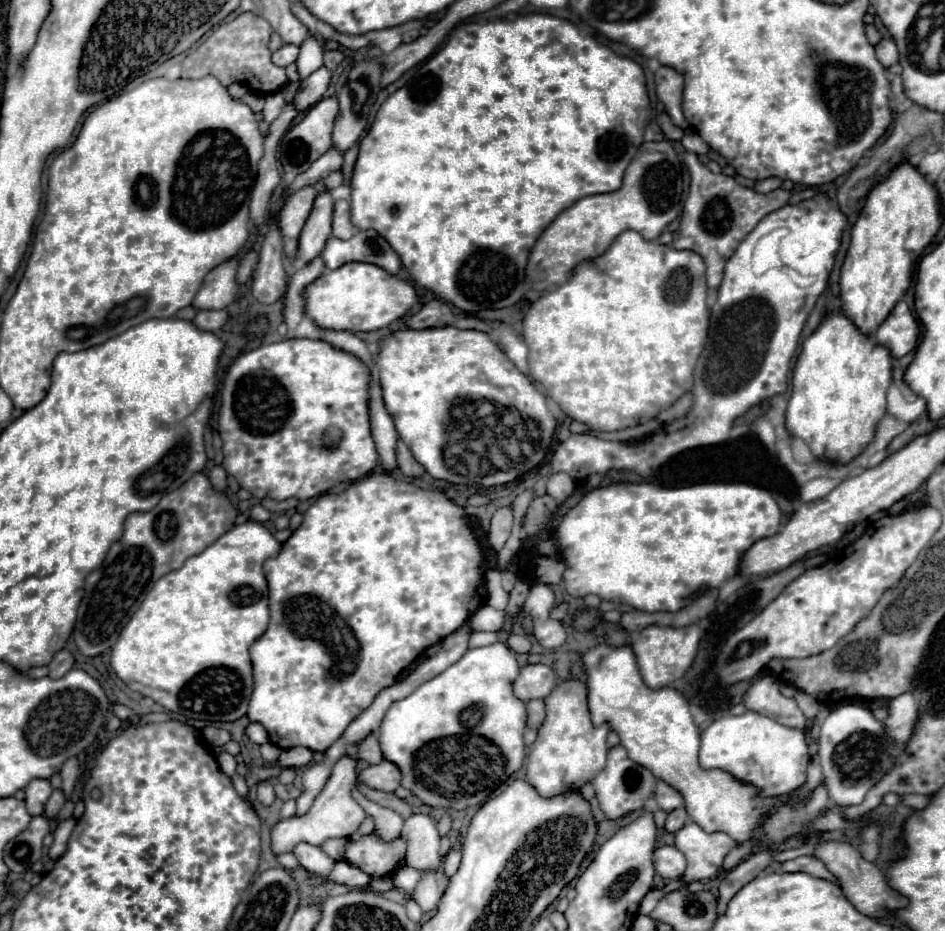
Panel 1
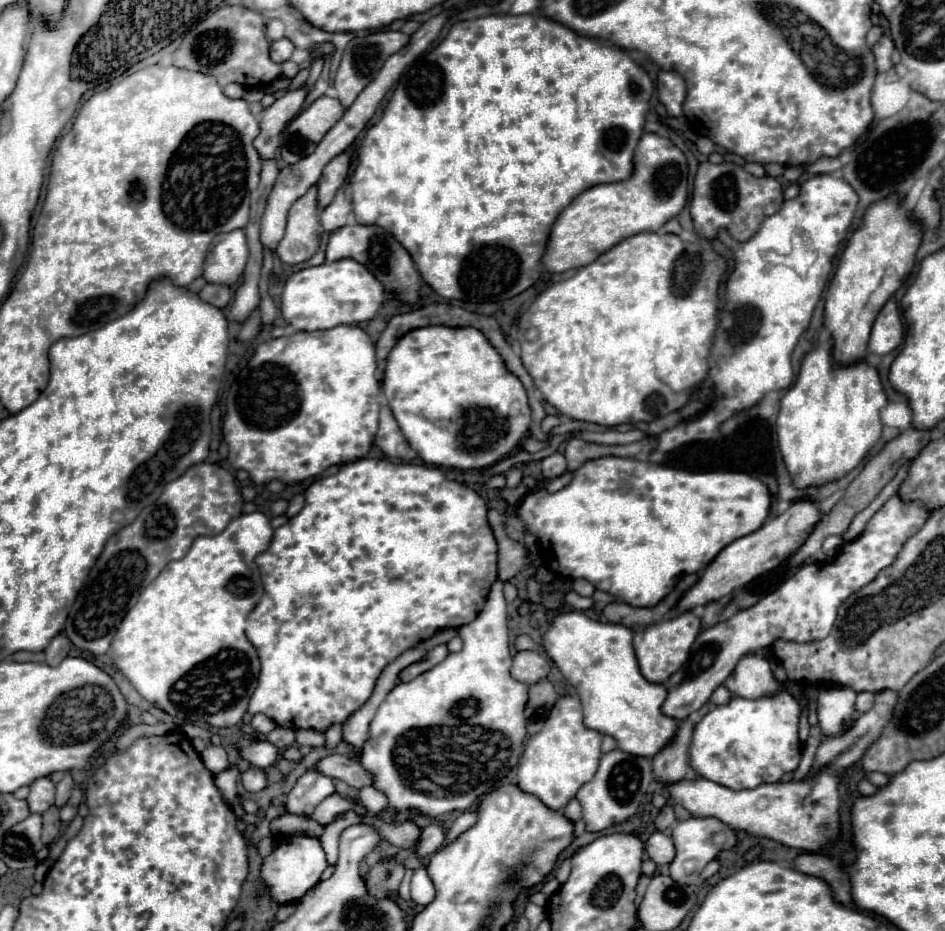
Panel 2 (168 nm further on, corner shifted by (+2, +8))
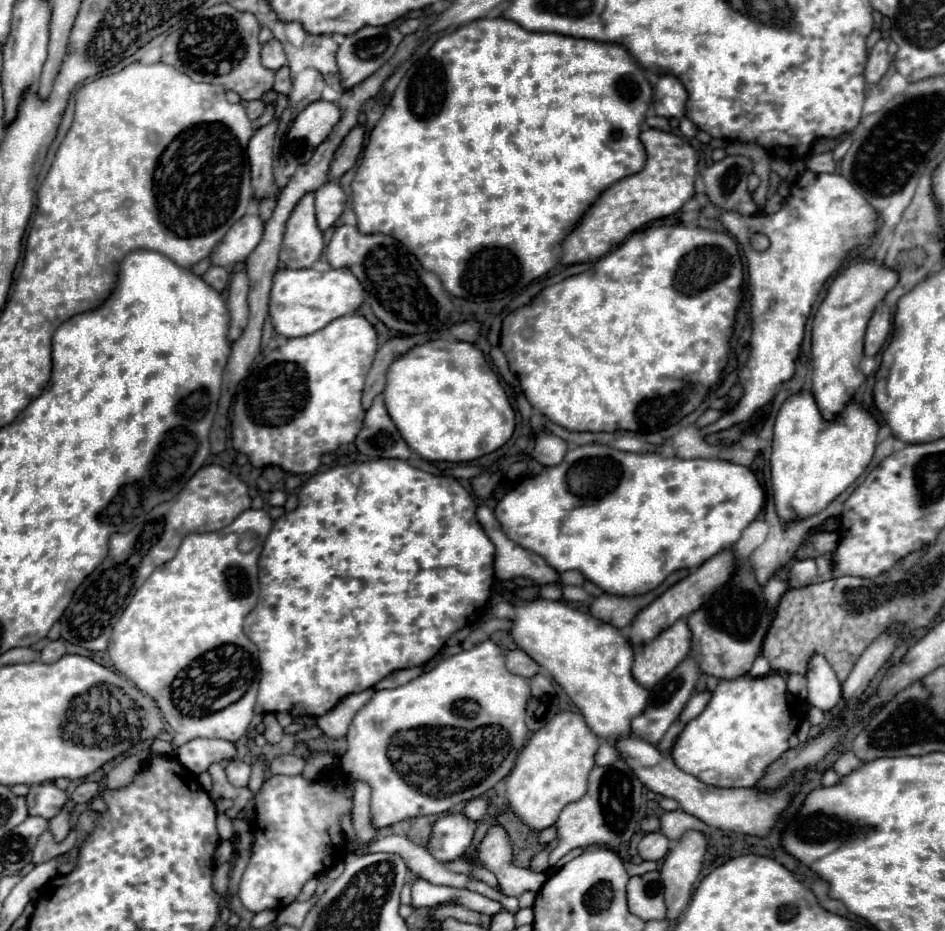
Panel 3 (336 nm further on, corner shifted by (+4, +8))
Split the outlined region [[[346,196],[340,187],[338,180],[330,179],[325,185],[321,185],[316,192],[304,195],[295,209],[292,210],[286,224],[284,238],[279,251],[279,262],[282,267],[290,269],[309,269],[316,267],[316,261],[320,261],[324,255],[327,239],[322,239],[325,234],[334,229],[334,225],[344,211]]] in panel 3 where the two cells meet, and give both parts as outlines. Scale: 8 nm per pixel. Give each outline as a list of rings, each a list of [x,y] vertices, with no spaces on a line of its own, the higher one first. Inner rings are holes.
[[[330,179],[325,185],[321,185],[316,192],[315,215],[319,229],[325,234],[334,229],[334,225],[344,211],[346,196],[340,187],[338,180]]]
[[[314,192],[304,195],[295,209],[292,210],[290,218],[286,224],[284,238],[279,251],[279,262],[282,267],[290,269],[309,269],[316,267],[316,261],[320,261],[324,255],[327,239],[325,233],[319,229],[315,215],[315,197]]]

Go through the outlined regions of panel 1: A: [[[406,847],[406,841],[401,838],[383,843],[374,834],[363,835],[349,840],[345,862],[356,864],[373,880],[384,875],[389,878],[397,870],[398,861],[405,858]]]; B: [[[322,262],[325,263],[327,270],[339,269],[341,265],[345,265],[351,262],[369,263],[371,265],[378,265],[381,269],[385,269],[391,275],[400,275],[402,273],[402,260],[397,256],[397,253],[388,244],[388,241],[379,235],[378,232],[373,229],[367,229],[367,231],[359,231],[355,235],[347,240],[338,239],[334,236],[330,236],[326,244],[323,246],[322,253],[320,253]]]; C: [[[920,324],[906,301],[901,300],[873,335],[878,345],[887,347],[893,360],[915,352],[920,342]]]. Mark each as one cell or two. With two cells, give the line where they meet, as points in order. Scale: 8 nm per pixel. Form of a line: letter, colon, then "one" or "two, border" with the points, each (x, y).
A: one
B: one
C: one

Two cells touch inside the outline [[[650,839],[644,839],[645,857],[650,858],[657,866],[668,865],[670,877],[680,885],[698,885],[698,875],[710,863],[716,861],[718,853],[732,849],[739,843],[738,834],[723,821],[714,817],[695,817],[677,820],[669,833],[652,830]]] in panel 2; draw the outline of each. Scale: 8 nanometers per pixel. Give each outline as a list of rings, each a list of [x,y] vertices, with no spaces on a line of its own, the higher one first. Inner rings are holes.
[[[695,817],[677,820],[671,827],[670,836],[675,846],[675,857],[669,865],[670,877],[680,885],[698,885],[698,875],[710,863],[716,861],[718,853],[732,849],[739,843],[738,834],[723,821],[715,820],[714,817]]]
[[[657,830],[651,832],[650,839],[644,839],[645,857],[650,858],[657,866],[669,866],[675,857],[675,846],[670,833]]]

